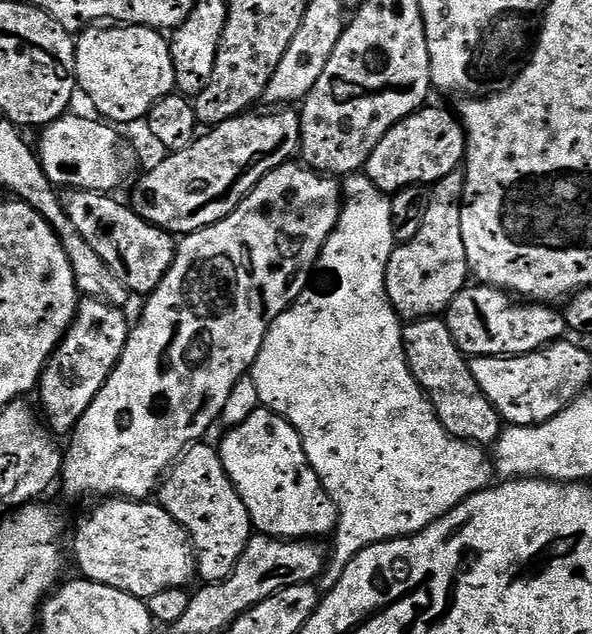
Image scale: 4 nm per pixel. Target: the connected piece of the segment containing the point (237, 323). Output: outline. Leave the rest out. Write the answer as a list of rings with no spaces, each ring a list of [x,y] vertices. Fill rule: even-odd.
[[[289,163],[279,165],[274,171],[270,171],[250,192],[242,199],[242,203],[226,219],[214,223],[205,229],[199,229],[193,233],[181,236],[176,246],[176,258],[166,271],[166,279],[158,283],[153,293],[147,294],[144,310],[140,313],[140,322],[131,326],[128,342],[122,351],[120,361],[112,369],[112,373],[104,380],[102,391],[86,407],[82,419],[73,427],[68,449],[63,450],[64,467],[62,470],[62,485],[72,497],[96,497],[95,499],[148,499],[157,492],[162,478],[168,470],[176,464],[178,458],[189,445],[197,444],[200,437],[213,424],[219,422],[222,407],[226,407],[226,399],[230,399],[230,391],[238,379],[242,379],[251,370],[252,365],[258,359],[258,351],[262,351],[262,339],[266,339],[266,331],[282,315],[282,311],[290,308],[302,295],[302,291],[308,288],[316,273],[316,261],[320,257],[322,247],[334,231],[334,227],[340,218],[340,206],[342,204],[342,185],[335,176],[317,173],[315,169],[308,168],[303,163]]]

